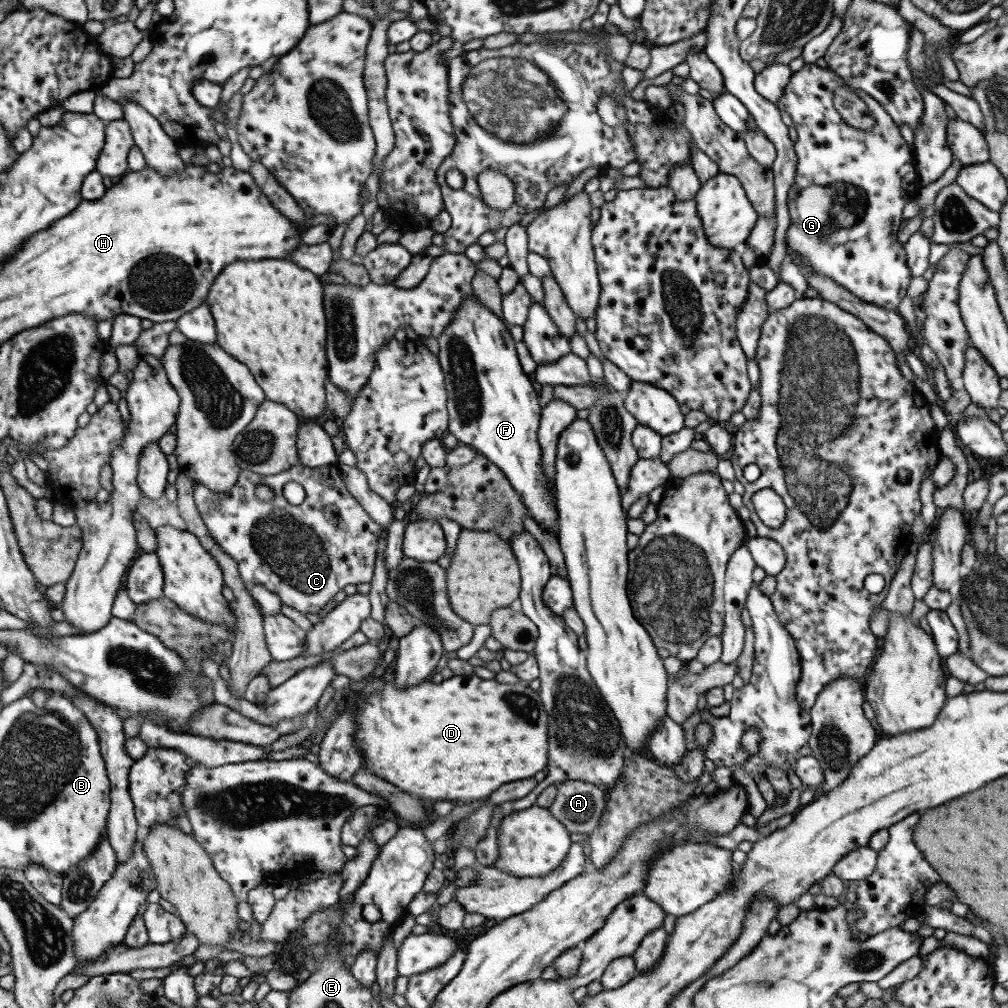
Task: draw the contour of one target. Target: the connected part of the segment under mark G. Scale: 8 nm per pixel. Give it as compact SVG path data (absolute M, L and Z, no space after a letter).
M806 63L792 73L782 98L775 104L790 114L798 133L795 186L788 192L790 229L785 237L786 252L788 257L799 254L804 268L834 280L864 302L897 311L913 278L906 250L898 241L898 232L904 222L904 207L919 195L921 189L915 152L902 137L890 114L865 92L856 90L855 93L870 107L876 124L870 130L860 130L842 120L833 105L833 98L835 90L844 85L845 82L832 69Z

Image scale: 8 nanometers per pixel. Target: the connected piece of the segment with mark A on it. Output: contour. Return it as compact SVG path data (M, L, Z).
M581 780L557 784L554 803L548 808L569 833L591 833L606 808L604 788Z

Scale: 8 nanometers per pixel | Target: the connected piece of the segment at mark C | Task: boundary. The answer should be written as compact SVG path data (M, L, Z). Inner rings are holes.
M298 463L284 474L266 478L256 472L240 470L236 484L225 494L214 492L199 482L195 483L195 503L205 522L208 532L224 549L230 558L238 563L240 576L248 586L262 585L270 592L277 594L283 604L303 614L317 614L333 600L334 596L344 591L348 584L371 582L376 558L376 546L380 533L386 529L378 524L348 490L344 479L340 476L337 464L319 468L307 468ZM268 482L275 495L272 500L262 502L256 498L257 484ZM287 482L298 482L304 487L306 496L302 504L292 505L280 495Z

